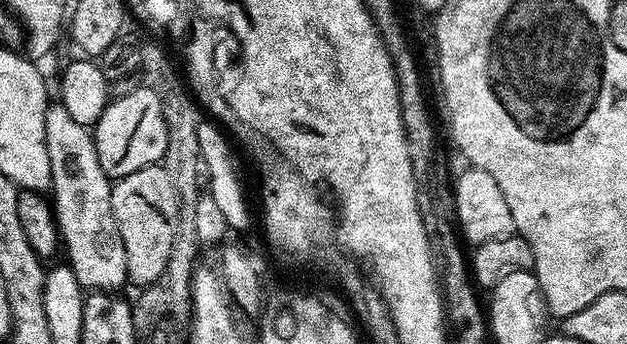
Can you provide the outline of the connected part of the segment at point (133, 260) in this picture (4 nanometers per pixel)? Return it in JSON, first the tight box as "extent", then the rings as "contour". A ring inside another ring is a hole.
{"extent":[111,163,177,290],"contour":[[[160,163],[149,164],[143,170],[135,170],[135,174],[127,174],[126,176],[114,179],[112,181],[111,209],[115,214],[116,225],[119,226],[120,237],[123,238],[124,249],[127,252],[127,276],[130,285],[138,284],[138,289],[144,290],[150,284],[154,284],[159,278],[159,274],[163,274],[164,268],[167,267],[167,260],[171,258],[171,244],[175,242],[175,230],[177,229],[177,191],[175,186],[171,186],[171,178],[167,175],[167,170]]]}

